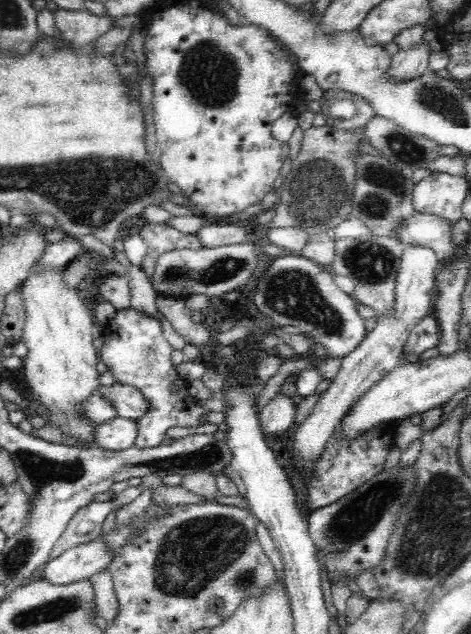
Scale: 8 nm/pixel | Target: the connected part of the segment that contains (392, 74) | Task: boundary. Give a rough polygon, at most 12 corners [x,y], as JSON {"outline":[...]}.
{"outline":[[420,43],[390,58],[384,77],[409,81],[424,74],[430,49]]}

